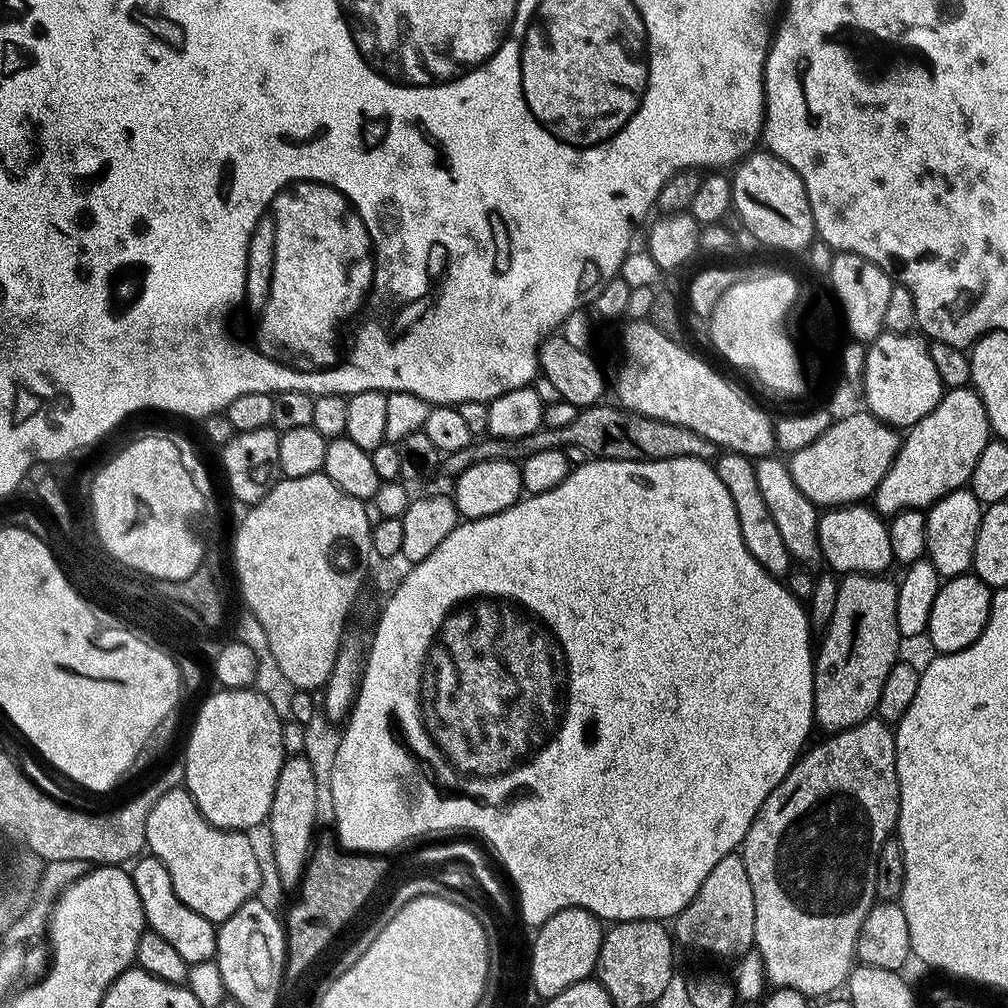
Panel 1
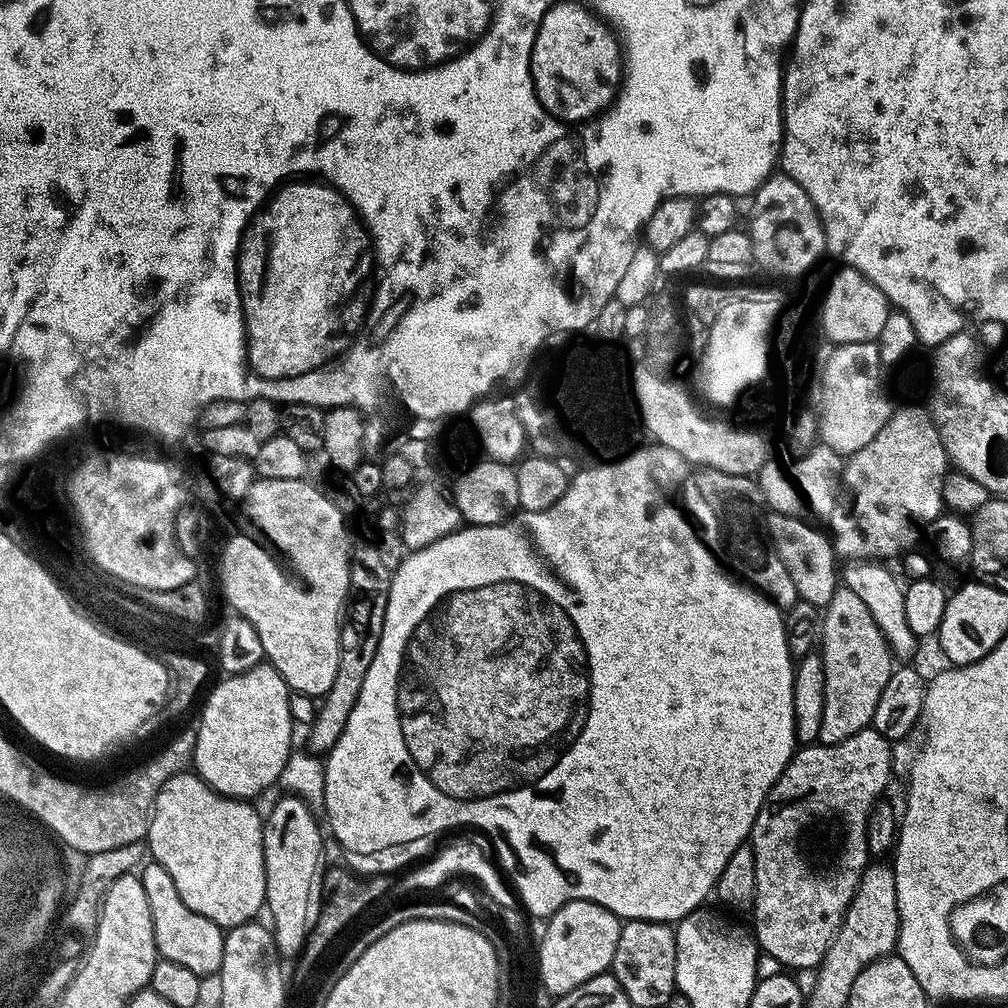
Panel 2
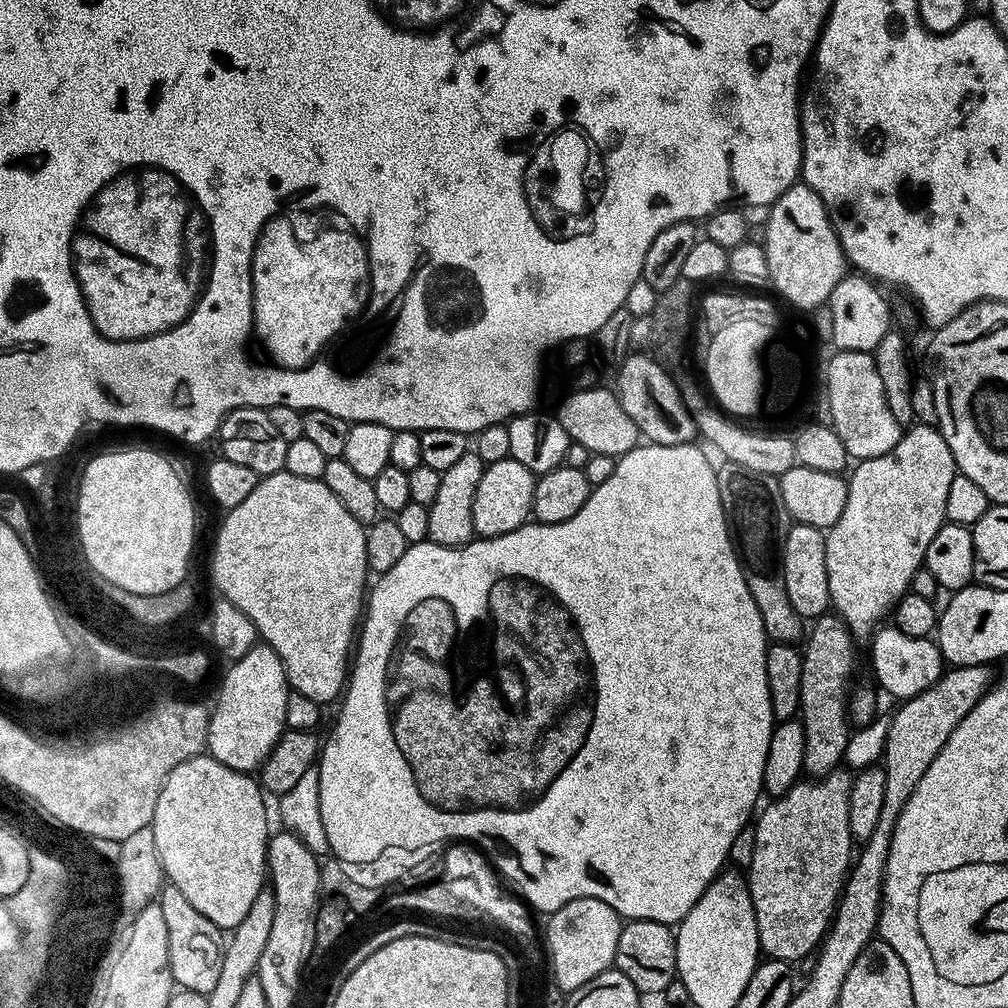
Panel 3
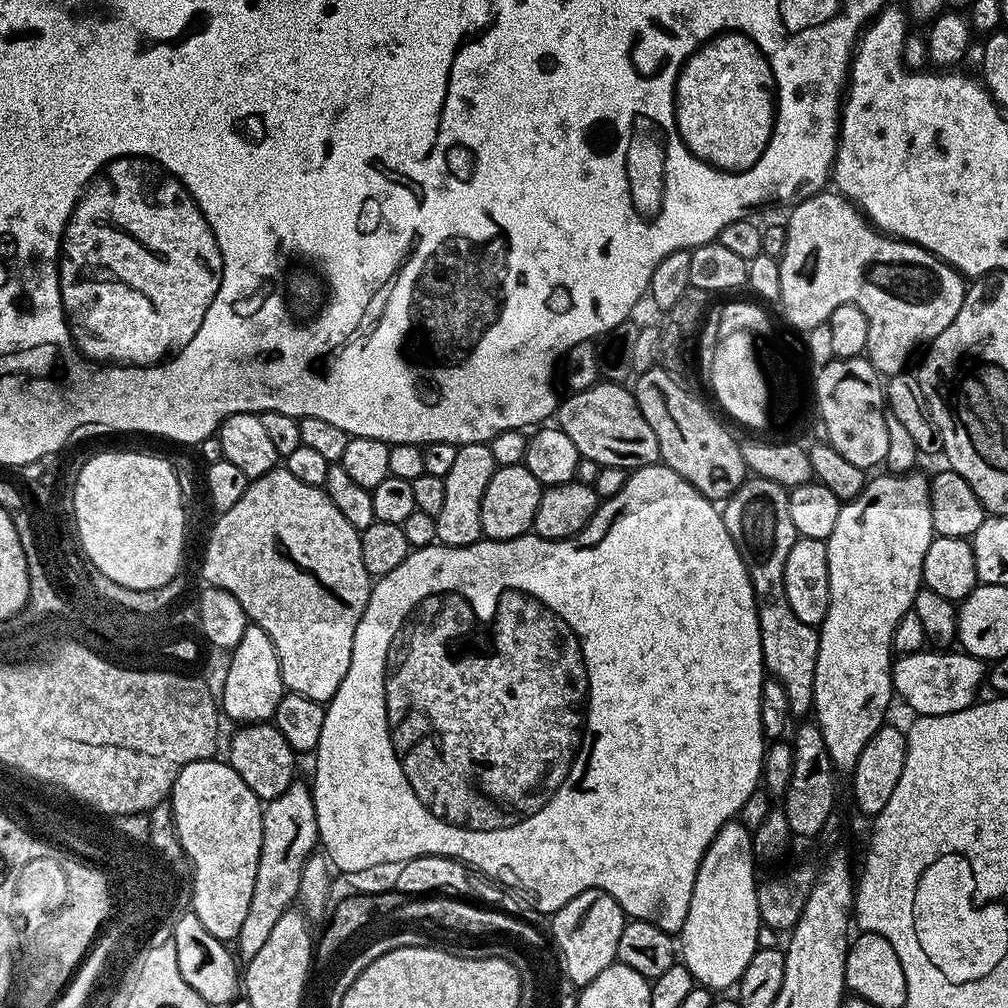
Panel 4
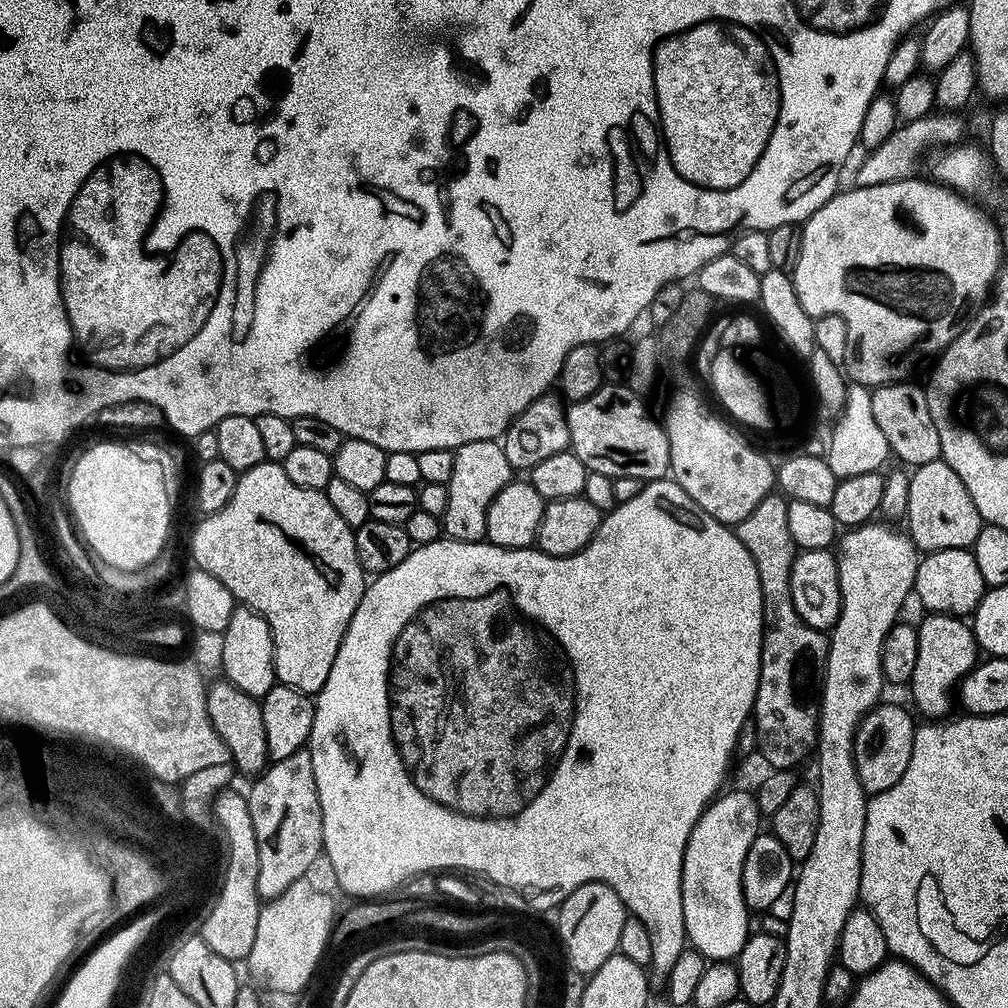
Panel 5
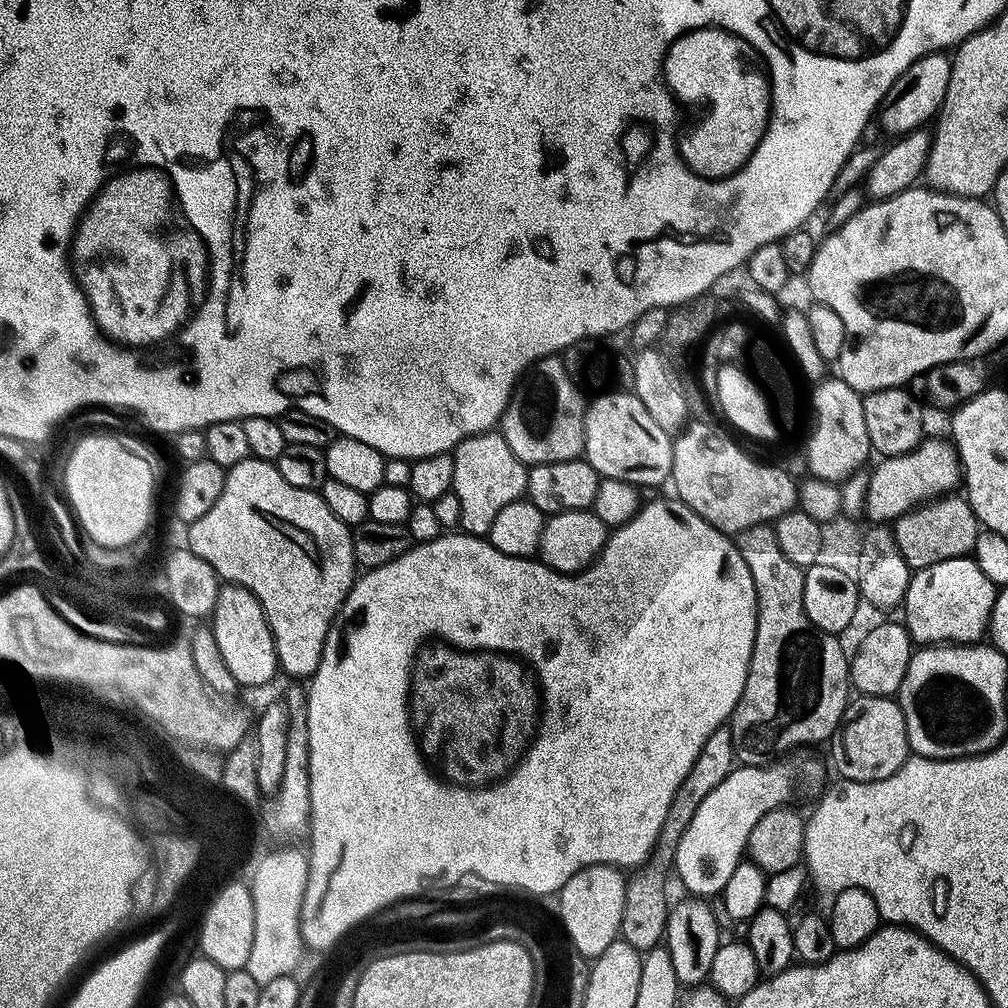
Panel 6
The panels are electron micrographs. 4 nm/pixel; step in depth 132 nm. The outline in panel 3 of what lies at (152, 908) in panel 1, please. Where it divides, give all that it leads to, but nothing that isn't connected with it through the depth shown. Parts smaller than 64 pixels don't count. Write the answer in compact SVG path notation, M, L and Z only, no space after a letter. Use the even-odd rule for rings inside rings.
M170 882L160 889L158 902L162 906L162 915L166 921L166 942L173 981L181 989L207 996L210 990L214 990L218 974L222 970L224 949L221 929L217 928L214 922L210 922L210 918L198 914L198 910L194 910L194 906L186 902L182 890L178 890Z

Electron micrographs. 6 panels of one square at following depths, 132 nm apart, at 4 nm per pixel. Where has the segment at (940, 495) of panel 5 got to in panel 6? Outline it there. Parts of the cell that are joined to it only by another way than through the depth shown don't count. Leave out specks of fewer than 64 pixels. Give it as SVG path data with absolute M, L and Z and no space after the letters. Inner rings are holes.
M945 494L935 497L900 516L894 521L898 550L912 570L934 566L950 558L967 556L975 549L982 531L974 510L963 495Z

